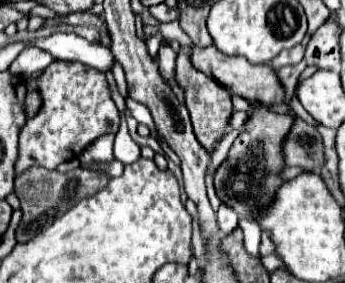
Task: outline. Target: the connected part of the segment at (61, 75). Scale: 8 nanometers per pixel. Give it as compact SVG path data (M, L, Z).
M54 60L38 80L26 80L26 88L38 90L44 98L40 112L28 120L20 132L20 158L16 174L32 166L56 170L60 162L78 158L80 152L104 134L116 134L120 128L120 112L110 98L106 76L78 62Z

